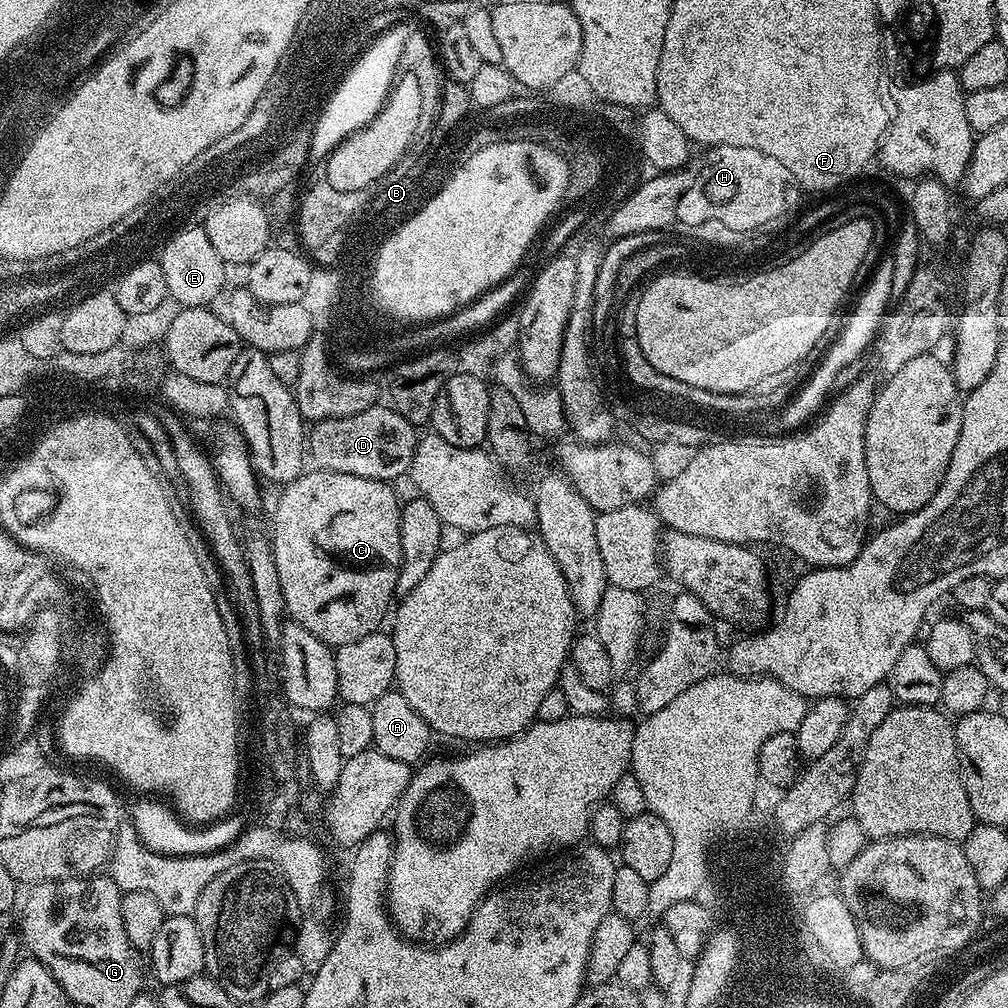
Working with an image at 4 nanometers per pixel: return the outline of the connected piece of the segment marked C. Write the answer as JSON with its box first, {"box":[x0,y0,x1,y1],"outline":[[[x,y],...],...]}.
{"box":[270,470,402,646],"outline":[[[305,470],[300,473],[300,477],[294,482],[283,485],[280,497],[276,500],[276,509],[272,512],[272,532],[270,531],[270,543],[272,546],[272,553],[274,554],[274,566],[278,566],[278,582],[282,586],[282,594],[284,595],[284,606],[287,615],[291,619],[297,620],[302,626],[306,626],[306,630],[310,630],[310,634],[314,634],[322,642],[326,642],[329,646],[339,646],[341,644],[349,644],[350,642],[358,642],[362,638],[366,638],[371,632],[377,631],[381,627],[380,624],[384,620],[384,615],[389,615],[390,609],[393,607],[394,599],[397,595],[396,583],[398,582],[398,570],[400,569],[400,563],[402,562],[402,542],[400,541],[400,509],[402,507],[401,501],[396,501],[396,492],[391,483],[387,480],[375,480],[374,478],[360,478],[358,474],[340,474],[338,472],[326,472],[323,470]]]}

